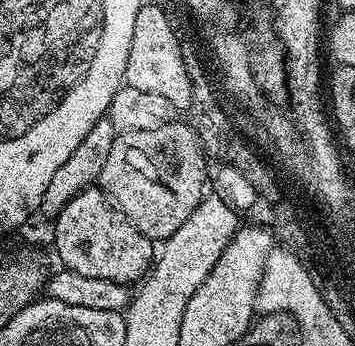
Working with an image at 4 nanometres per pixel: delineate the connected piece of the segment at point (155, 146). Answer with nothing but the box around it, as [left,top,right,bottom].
[98,119,206,243]

